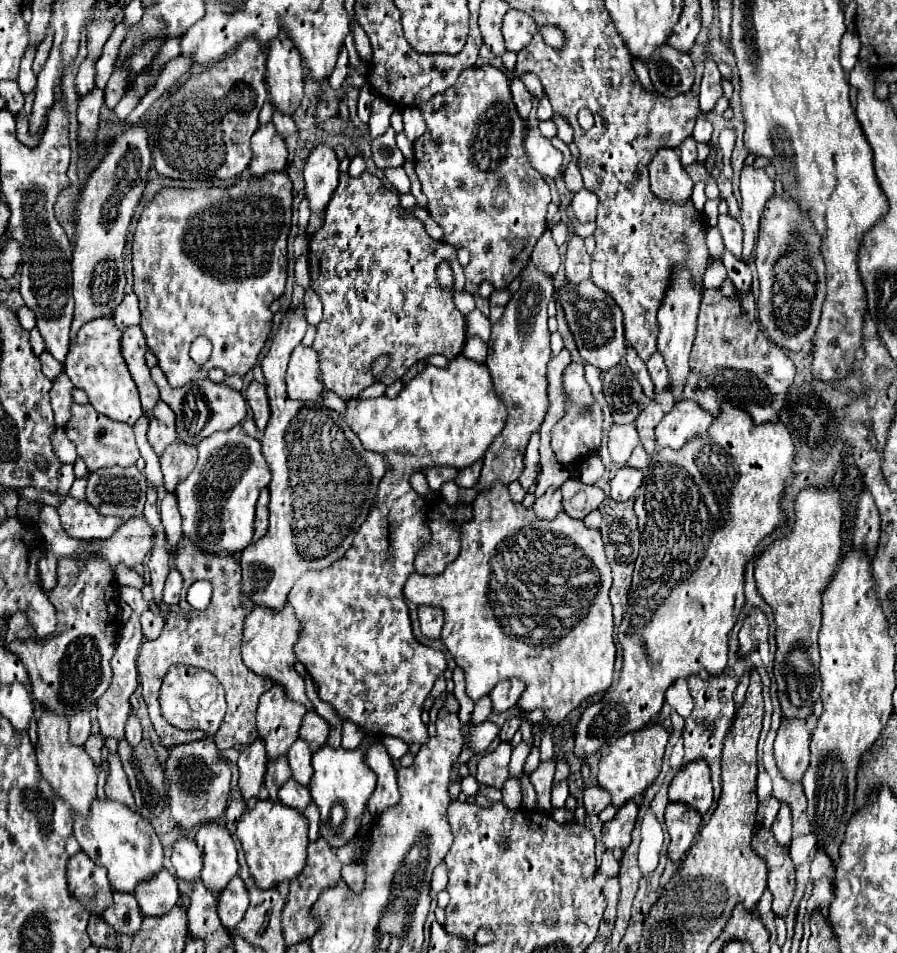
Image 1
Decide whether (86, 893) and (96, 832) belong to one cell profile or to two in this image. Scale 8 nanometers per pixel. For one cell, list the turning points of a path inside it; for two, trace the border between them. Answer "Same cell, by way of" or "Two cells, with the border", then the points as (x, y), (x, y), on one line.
Two cells, with the border (73, 834), (76, 840), (78, 840), (82, 851), (88, 854), (98, 866), (104, 867), (107, 870), (108, 880), (112, 885), (113, 891)

